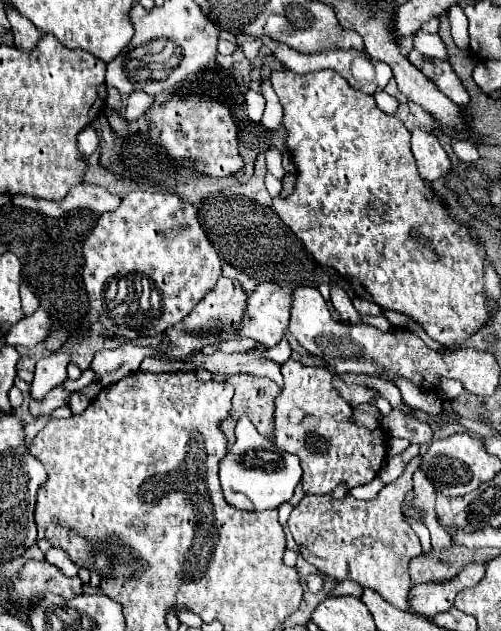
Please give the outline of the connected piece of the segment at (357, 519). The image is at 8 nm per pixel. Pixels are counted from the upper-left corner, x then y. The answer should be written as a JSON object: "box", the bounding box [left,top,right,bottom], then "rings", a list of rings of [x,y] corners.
{"box":[287,457,421,611],"rings":[[[421,457],[411,459],[403,475],[385,485],[371,501],[355,497],[333,499],[329,495],[305,495],[293,507],[287,523],[299,545],[299,553],[327,577],[337,581],[353,579],[361,587],[371,587],[381,593],[381,597],[401,611],[409,611],[407,591],[411,587],[411,579],[407,565],[417,555],[417,549],[421,549],[421,543],[411,525],[403,519],[399,505],[413,487],[411,477],[419,463]]]}

